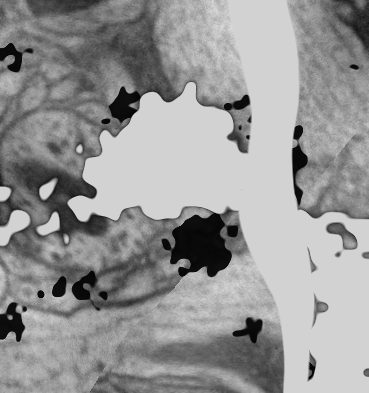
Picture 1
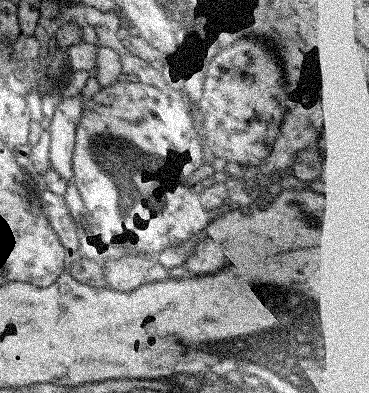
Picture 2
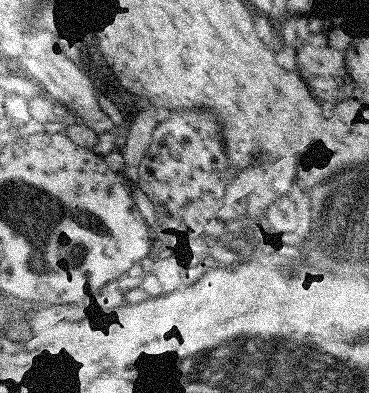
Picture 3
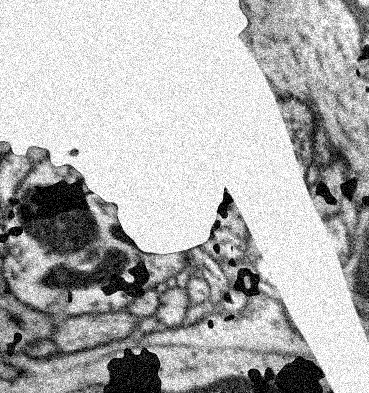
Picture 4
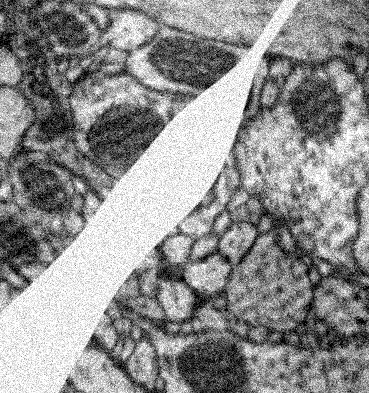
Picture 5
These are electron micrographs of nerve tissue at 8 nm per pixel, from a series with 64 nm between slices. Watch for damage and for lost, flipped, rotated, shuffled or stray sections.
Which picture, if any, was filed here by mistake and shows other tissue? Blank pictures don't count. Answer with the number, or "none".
5

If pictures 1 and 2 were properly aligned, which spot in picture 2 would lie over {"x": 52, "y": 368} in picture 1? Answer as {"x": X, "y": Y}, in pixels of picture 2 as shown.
{"x": 102, "y": 346}

